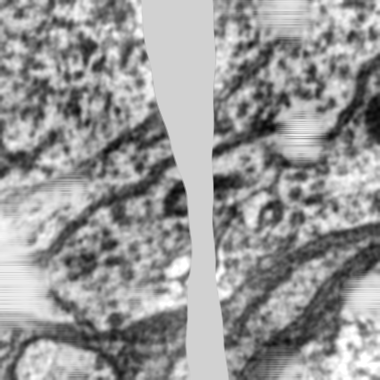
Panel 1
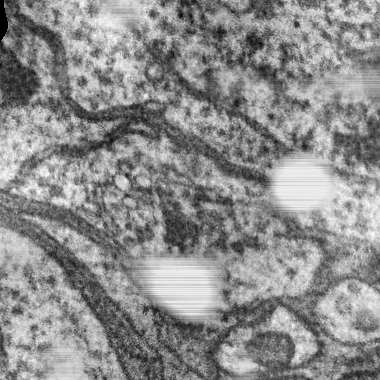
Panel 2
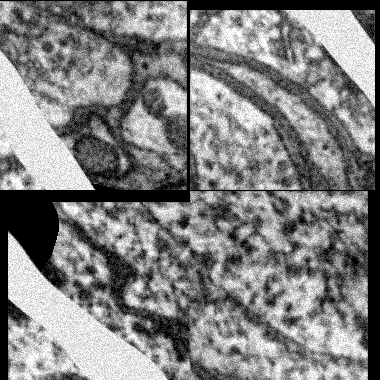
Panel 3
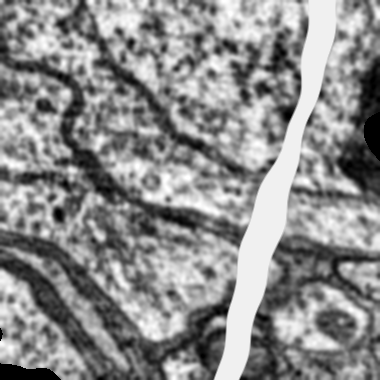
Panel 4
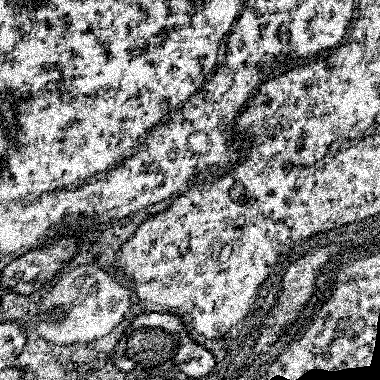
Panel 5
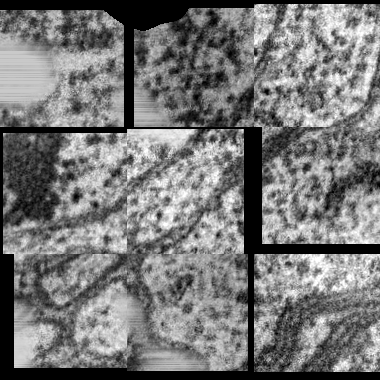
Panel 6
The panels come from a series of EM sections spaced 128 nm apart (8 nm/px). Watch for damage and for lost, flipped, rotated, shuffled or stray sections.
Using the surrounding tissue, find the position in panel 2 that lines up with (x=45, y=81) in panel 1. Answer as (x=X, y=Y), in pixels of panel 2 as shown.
(x=335, y=63)

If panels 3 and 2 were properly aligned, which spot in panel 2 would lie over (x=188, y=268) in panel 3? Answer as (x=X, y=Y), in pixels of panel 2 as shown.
(x=150, y=70)

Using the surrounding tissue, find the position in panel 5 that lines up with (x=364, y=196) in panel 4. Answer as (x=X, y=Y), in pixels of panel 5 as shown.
(x=7, y=198)

